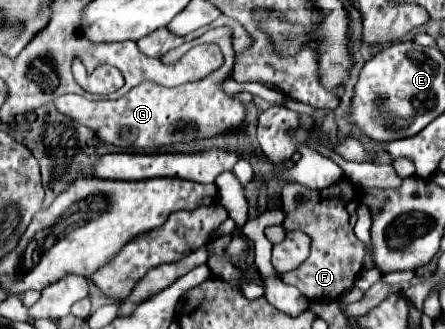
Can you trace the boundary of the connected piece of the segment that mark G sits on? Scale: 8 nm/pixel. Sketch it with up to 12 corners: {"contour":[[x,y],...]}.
{"contour":[[224,65],[180,87],[142,81],[116,101],[62,95],[56,109],[120,149],[242,133],[246,105]]}

